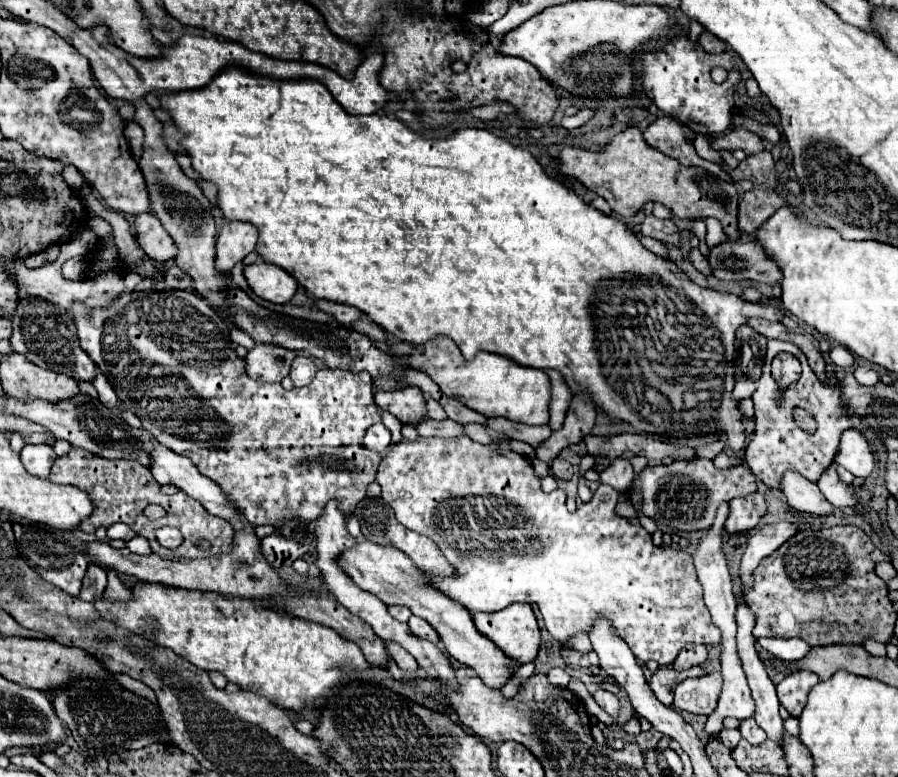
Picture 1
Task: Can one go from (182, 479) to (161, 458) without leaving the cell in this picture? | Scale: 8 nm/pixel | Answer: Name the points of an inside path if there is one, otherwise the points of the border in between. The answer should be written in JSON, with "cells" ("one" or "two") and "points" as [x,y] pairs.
{"cells":"one","points":[[173,469]]}

